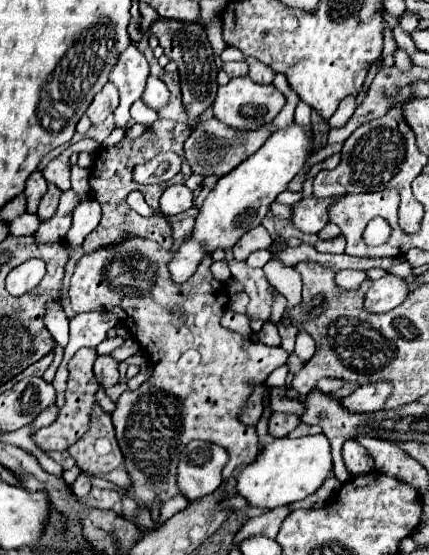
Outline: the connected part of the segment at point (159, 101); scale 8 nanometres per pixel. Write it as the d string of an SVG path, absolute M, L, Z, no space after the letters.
M150 77L148 83L146 83L146 91L142 95L142 101L154 109L154 111L160 111L162 107L168 105L168 99L170 99L170 91L166 87L164 81L156 79L156 77Z

